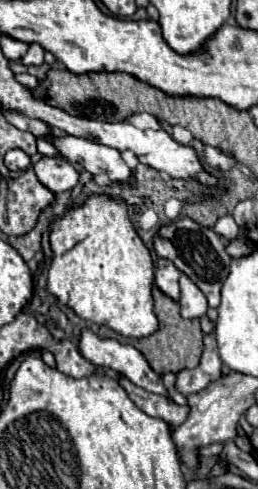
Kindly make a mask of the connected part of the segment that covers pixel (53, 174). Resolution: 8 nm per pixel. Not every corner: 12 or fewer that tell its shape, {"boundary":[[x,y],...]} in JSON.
{"boundary":[[41,157],[37,179],[53,193],[71,191],[79,173],[63,157]]}

